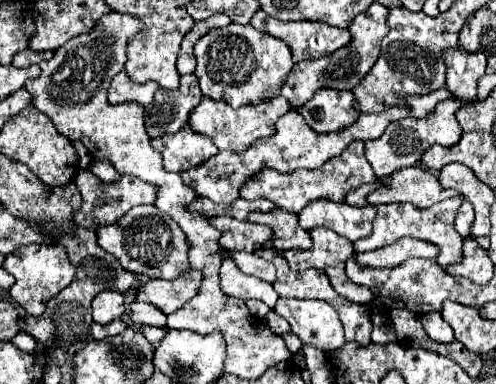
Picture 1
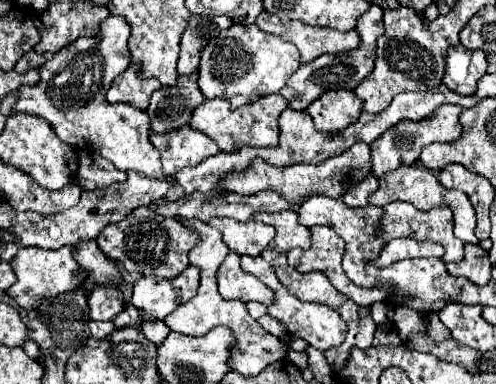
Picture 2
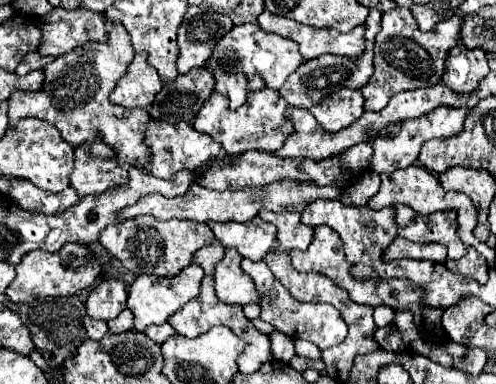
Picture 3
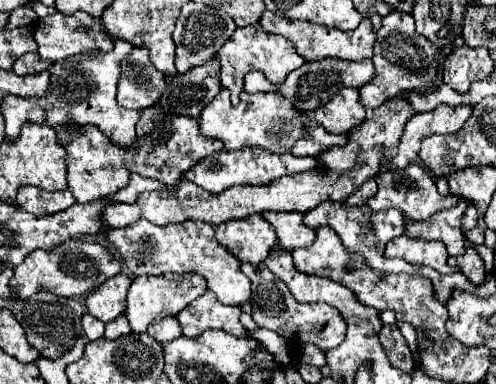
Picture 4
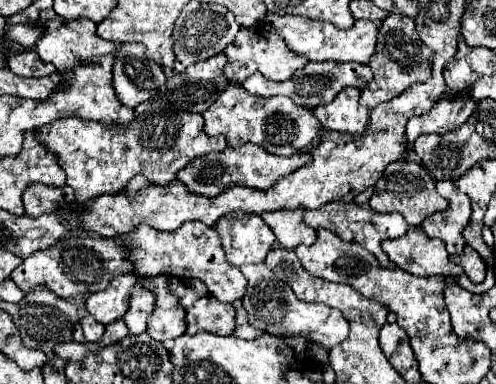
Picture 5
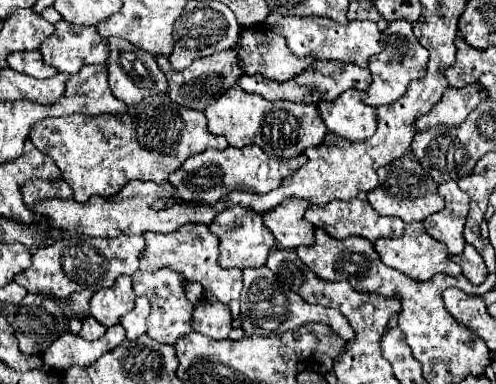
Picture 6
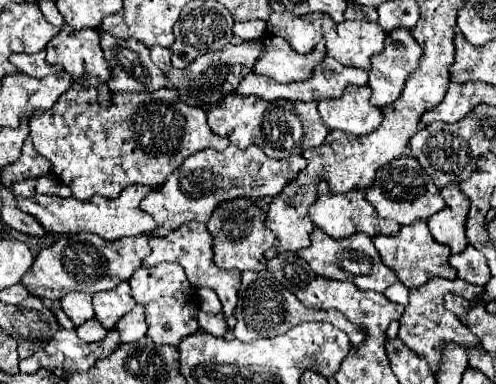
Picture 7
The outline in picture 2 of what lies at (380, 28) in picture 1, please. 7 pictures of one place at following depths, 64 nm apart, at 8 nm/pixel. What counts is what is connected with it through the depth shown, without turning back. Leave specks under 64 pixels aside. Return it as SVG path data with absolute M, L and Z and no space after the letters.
M376 4L370 6L370 10L358 20L358 34L360 34L360 48L354 52L346 52L346 54L338 54L336 60L330 60L328 54L308 62L308 64L300 64L300 68L288 78L288 84L282 88L282 96L288 100L290 108L294 110L304 110L308 108L308 104L312 104L312 100L318 100L324 92L330 90L354 90L366 76L370 76L372 68L374 68L374 60L376 60L376 40L380 34L384 34L384 24L382 24L382 14L384 10Z

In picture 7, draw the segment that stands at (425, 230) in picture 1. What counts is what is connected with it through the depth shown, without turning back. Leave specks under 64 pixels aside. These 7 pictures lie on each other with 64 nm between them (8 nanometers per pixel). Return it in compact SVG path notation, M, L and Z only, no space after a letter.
M448 184L440 190L446 208L428 218L428 228L436 242L450 246L452 252L462 252L468 246L466 240L466 214L470 210L468 196L458 184Z

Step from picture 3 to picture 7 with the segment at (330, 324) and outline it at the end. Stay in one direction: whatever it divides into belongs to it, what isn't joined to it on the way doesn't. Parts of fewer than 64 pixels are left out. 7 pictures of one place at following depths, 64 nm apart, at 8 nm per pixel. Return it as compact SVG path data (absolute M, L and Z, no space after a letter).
M264 270L264 272L242 272L242 286L240 286L240 292L238 292L238 304L236 304L234 314L236 314L234 336L242 342L256 340L258 336L260 338L272 338L272 336L284 334L300 322L330 322L330 324L334 324L336 328L344 330L350 336L350 342L352 342L354 348L358 348L366 338L366 332L360 326L352 324L342 312L306 308L268 270Z

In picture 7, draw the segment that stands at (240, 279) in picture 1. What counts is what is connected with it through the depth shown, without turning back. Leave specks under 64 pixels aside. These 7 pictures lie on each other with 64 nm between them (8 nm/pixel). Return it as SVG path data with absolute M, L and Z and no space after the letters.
M188 222L182 228L168 234L166 238L150 238L150 248L152 248L152 252L144 260L144 266L156 266L160 262L178 262L184 268L190 284L196 288L202 288L202 286L212 288L222 302L224 316L226 318L232 316L236 300L238 300L238 288L240 288L240 276L242 274L238 270L220 270L214 264L214 260L212 260L212 236L206 230L206 224Z

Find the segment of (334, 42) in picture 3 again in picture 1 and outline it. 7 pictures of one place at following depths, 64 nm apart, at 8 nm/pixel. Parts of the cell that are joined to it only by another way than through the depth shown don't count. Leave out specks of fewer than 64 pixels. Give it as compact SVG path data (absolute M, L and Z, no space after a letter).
M258 10L254 14L252 26L284 40L292 48L294 62L322 58L344 48L352 40L352 34L348 30L312 22L280 22L268 16L264 10Z

